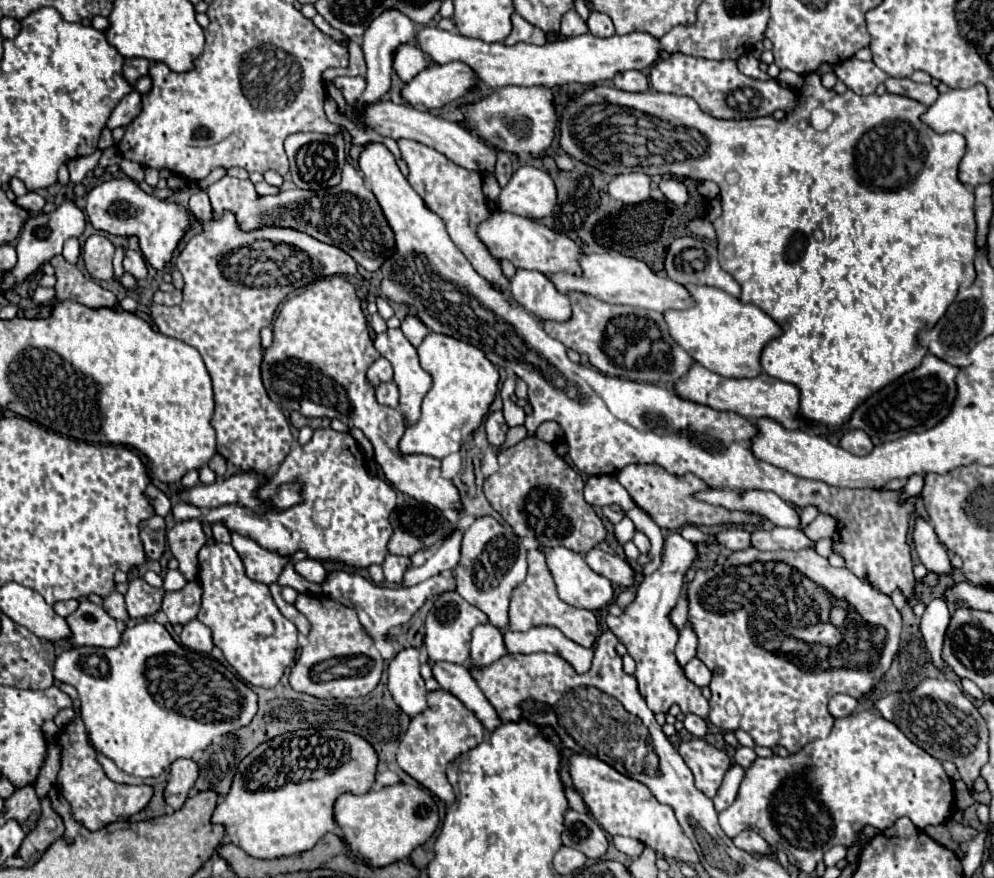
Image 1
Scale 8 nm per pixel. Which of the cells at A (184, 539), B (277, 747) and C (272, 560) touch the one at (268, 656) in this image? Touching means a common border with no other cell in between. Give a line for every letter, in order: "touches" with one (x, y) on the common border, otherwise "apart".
A: touches (197, 560)
B: apart
C: touches (244, 567)

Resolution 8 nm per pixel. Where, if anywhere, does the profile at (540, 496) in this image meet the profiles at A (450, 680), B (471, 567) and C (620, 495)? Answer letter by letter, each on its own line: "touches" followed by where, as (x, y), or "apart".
A: apart
B: touches (516, 534)
C: touches (583, 496)

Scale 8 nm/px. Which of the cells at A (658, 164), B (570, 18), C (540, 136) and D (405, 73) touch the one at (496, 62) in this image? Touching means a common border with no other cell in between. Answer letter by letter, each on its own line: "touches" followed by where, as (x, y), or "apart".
A: touches (598, 84)
B: touches (575, 35)
C: touches (527, 86)
D: touches (423, 52)

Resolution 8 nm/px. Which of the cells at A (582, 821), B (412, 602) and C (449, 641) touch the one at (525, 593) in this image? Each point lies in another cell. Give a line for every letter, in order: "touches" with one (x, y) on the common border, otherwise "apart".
A: apart
B: apart
C: apart

